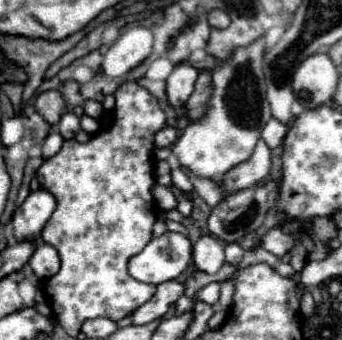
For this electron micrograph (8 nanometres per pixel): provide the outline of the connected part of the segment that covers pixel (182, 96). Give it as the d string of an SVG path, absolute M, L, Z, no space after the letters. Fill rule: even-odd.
M179 62L173 72L167 78L167 96L173 108L185 106L189 96L195 90L195 80L201 74L199 68L195 68L191 62Z

